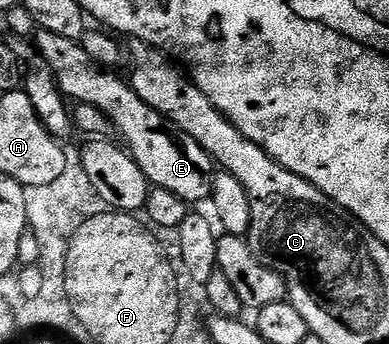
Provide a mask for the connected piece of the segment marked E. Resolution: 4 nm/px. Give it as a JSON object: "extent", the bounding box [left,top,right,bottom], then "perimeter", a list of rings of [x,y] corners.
{"extent":[35,30,215,204],"perimeter":[[[38,30],[35,45],[54,73],[54,80],[64,97],[69,100],[74,98],[74,103],[103,112],[110,127],[121,133],[120,141],[127,147],[135,164],[145,173],[149,184],[158,190],[171,192],[190,204],[201,202],[204,198],[206,201],[212,195],[215,163],[208,152],[198,142],[191,140],[187,132],[178,130],[159,112],[155,112],[155,108],[143,104],[126,79],[124,82],[117,72],[91,60],[84,45],[67,40],[67,36],[55,36],[55,32]]]}

